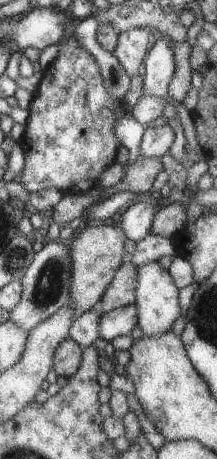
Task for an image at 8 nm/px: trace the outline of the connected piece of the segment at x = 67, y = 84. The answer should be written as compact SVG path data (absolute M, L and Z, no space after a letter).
M73 34L61 45L53 61L43 70L43 76L30 102L29 118L21 138L25 166L18 181L29 192L56 187L62 193L85 192L96 183L96 177L114 163L120 140L115 134L114 123L119 114L119 105L106 92L96 58L80 46Z

